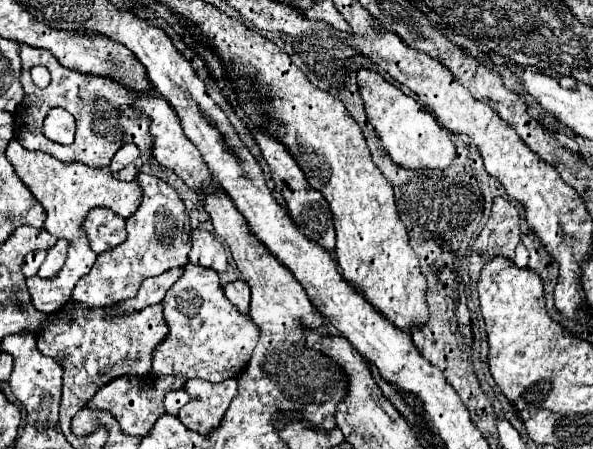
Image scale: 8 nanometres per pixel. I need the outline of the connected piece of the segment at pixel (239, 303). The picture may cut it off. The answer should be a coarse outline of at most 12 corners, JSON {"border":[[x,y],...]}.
{"border":[[229,282],[225,296],[241,312],[249,312],[249,286]]}

